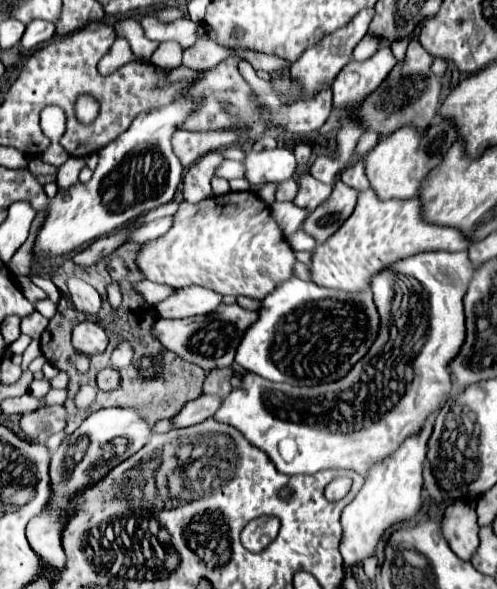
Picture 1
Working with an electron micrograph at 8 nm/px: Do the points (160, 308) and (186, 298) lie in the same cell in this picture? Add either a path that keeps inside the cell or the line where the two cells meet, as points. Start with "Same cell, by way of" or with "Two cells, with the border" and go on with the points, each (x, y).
Same cell, by way of (173, 303)

